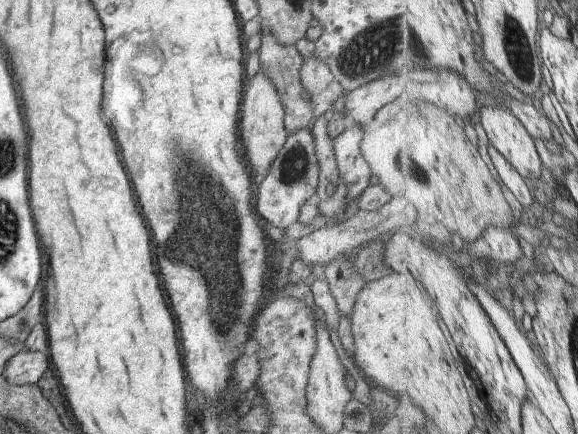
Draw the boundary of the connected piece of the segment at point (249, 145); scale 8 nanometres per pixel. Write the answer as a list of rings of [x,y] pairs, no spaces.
[[[259,69],[254,74],[254,78],[246,84],[240,110],[240,140],[250,164],[250,174],[255,178],[255,185],[257,185],[270,170],[272,162],[282,150],[288,130],[285,127],[284,106],[280,102],[280,92],[276,90],[268,74]]]

